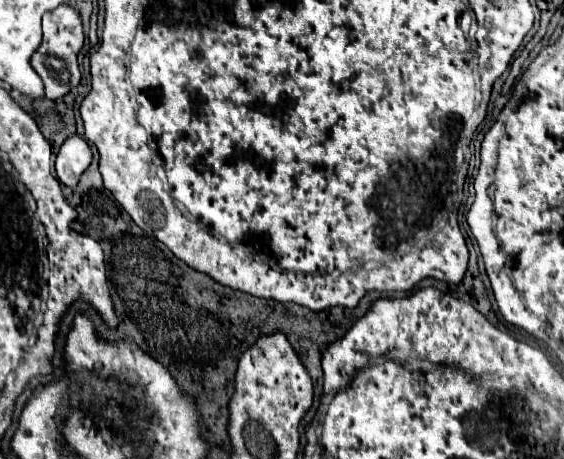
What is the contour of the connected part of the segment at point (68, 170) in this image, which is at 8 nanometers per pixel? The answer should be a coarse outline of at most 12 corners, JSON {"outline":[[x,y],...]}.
{"outline":[[69,136],[55,158],[55,172],[75,188],[91,164],[91,148],[83,138]]}

